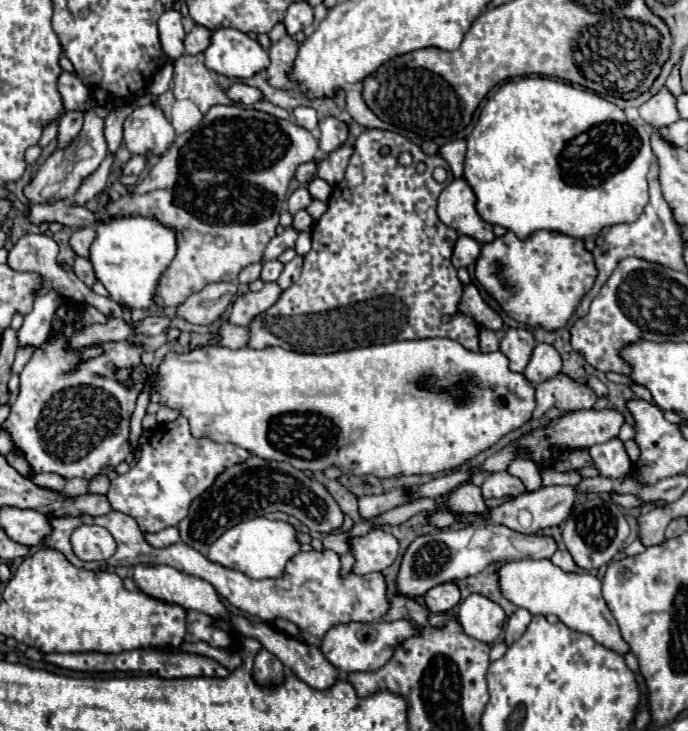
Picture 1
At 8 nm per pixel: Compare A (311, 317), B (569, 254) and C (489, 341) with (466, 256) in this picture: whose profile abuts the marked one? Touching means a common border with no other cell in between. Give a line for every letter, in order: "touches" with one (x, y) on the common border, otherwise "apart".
A: touches (452, 253)
B: touches (478, 253)
C: apart

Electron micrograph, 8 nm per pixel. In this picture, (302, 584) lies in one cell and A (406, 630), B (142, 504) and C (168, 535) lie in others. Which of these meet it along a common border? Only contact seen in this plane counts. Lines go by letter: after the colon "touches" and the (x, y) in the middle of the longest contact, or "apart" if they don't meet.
A: touches (344, 623)
B: touches (130, 516)
C: touches (156, 547)

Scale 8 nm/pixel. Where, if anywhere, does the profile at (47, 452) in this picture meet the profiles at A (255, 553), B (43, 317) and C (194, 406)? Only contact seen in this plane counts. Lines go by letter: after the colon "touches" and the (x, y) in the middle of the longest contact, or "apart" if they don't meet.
A: apart
B: touches (54, 316)
C: touches (143, 378)

